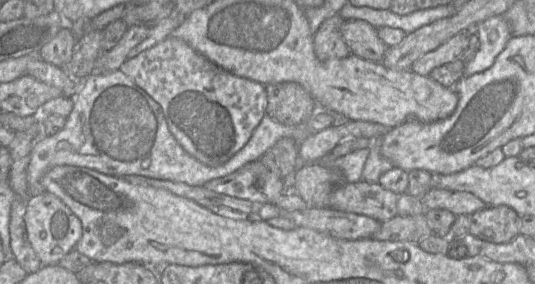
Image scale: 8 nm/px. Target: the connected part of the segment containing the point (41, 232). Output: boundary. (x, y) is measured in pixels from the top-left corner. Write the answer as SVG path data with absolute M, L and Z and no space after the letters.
M46 191L30 195L24 222L28 240L43 266L58 264L76 247L82 236L80 219L57 196Z

